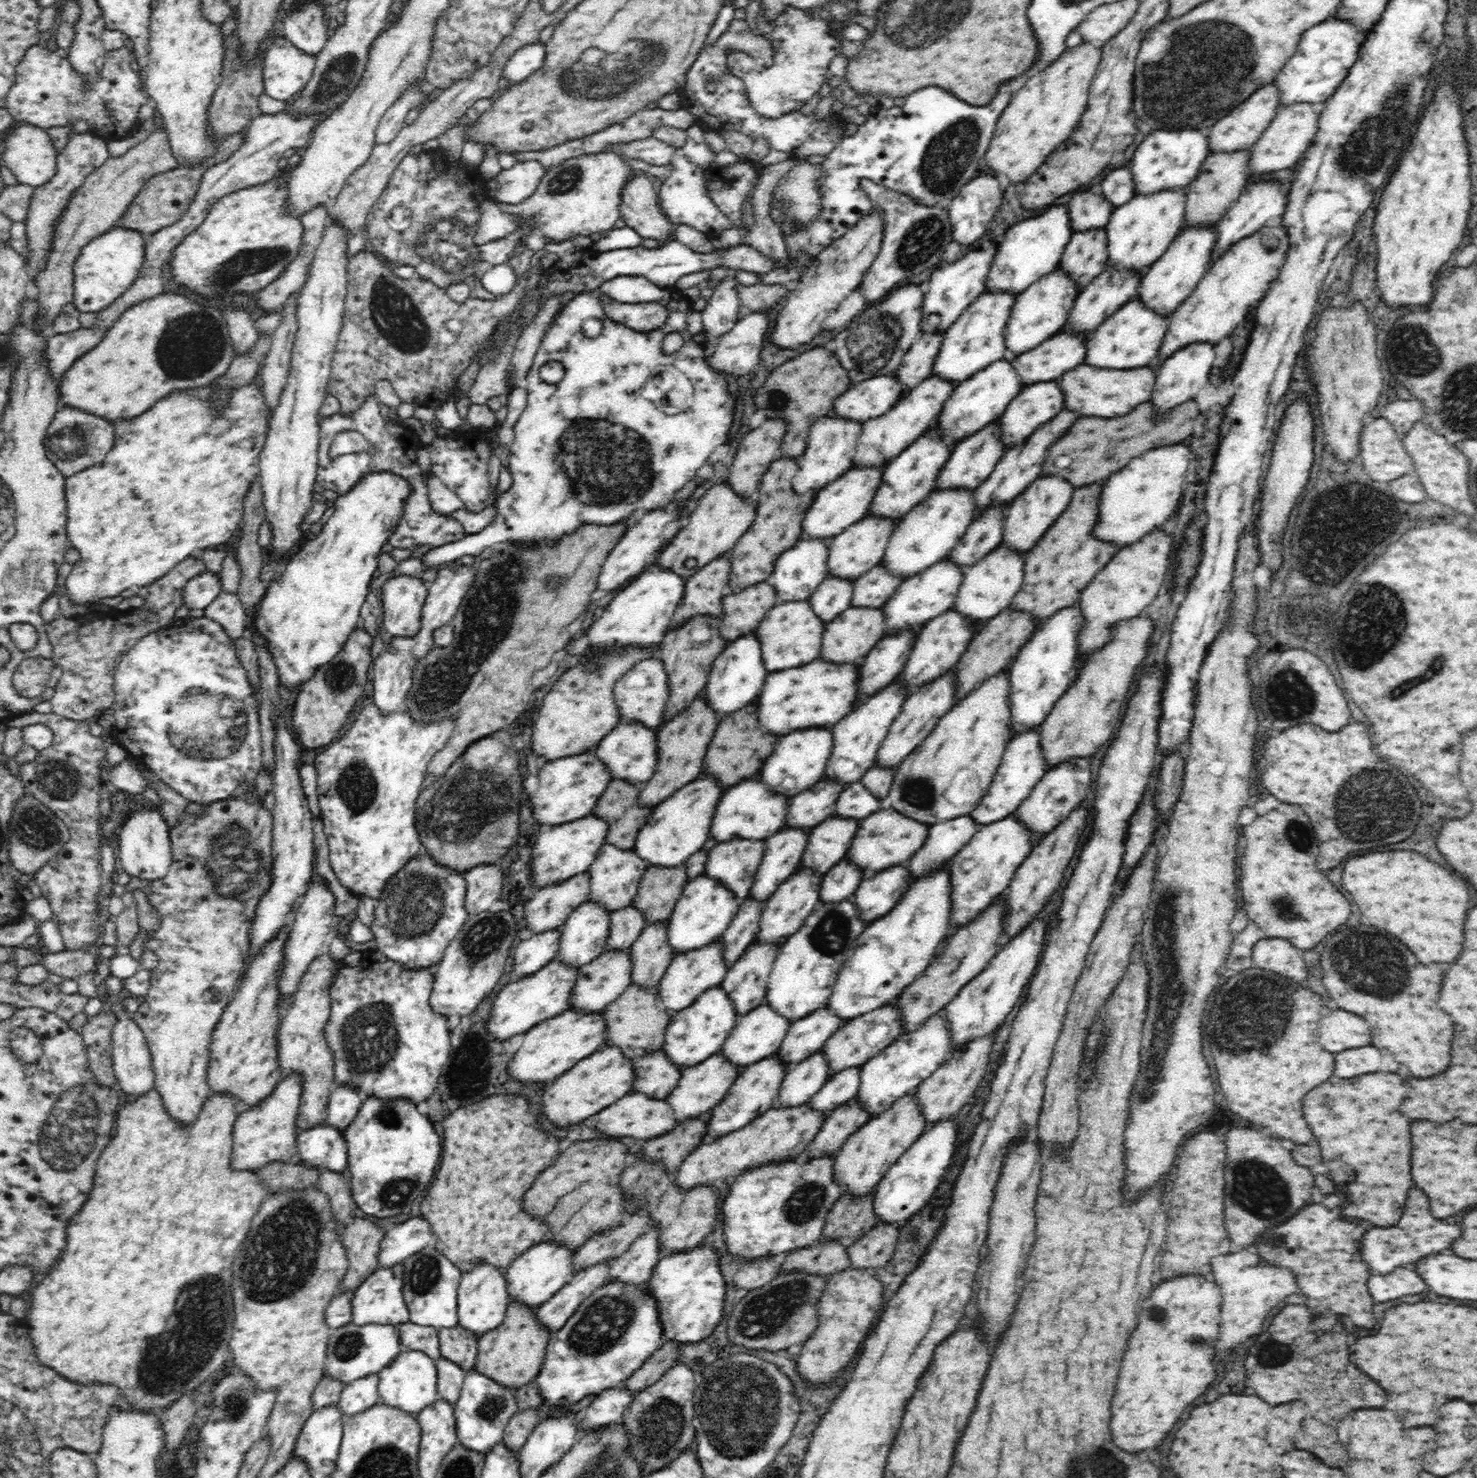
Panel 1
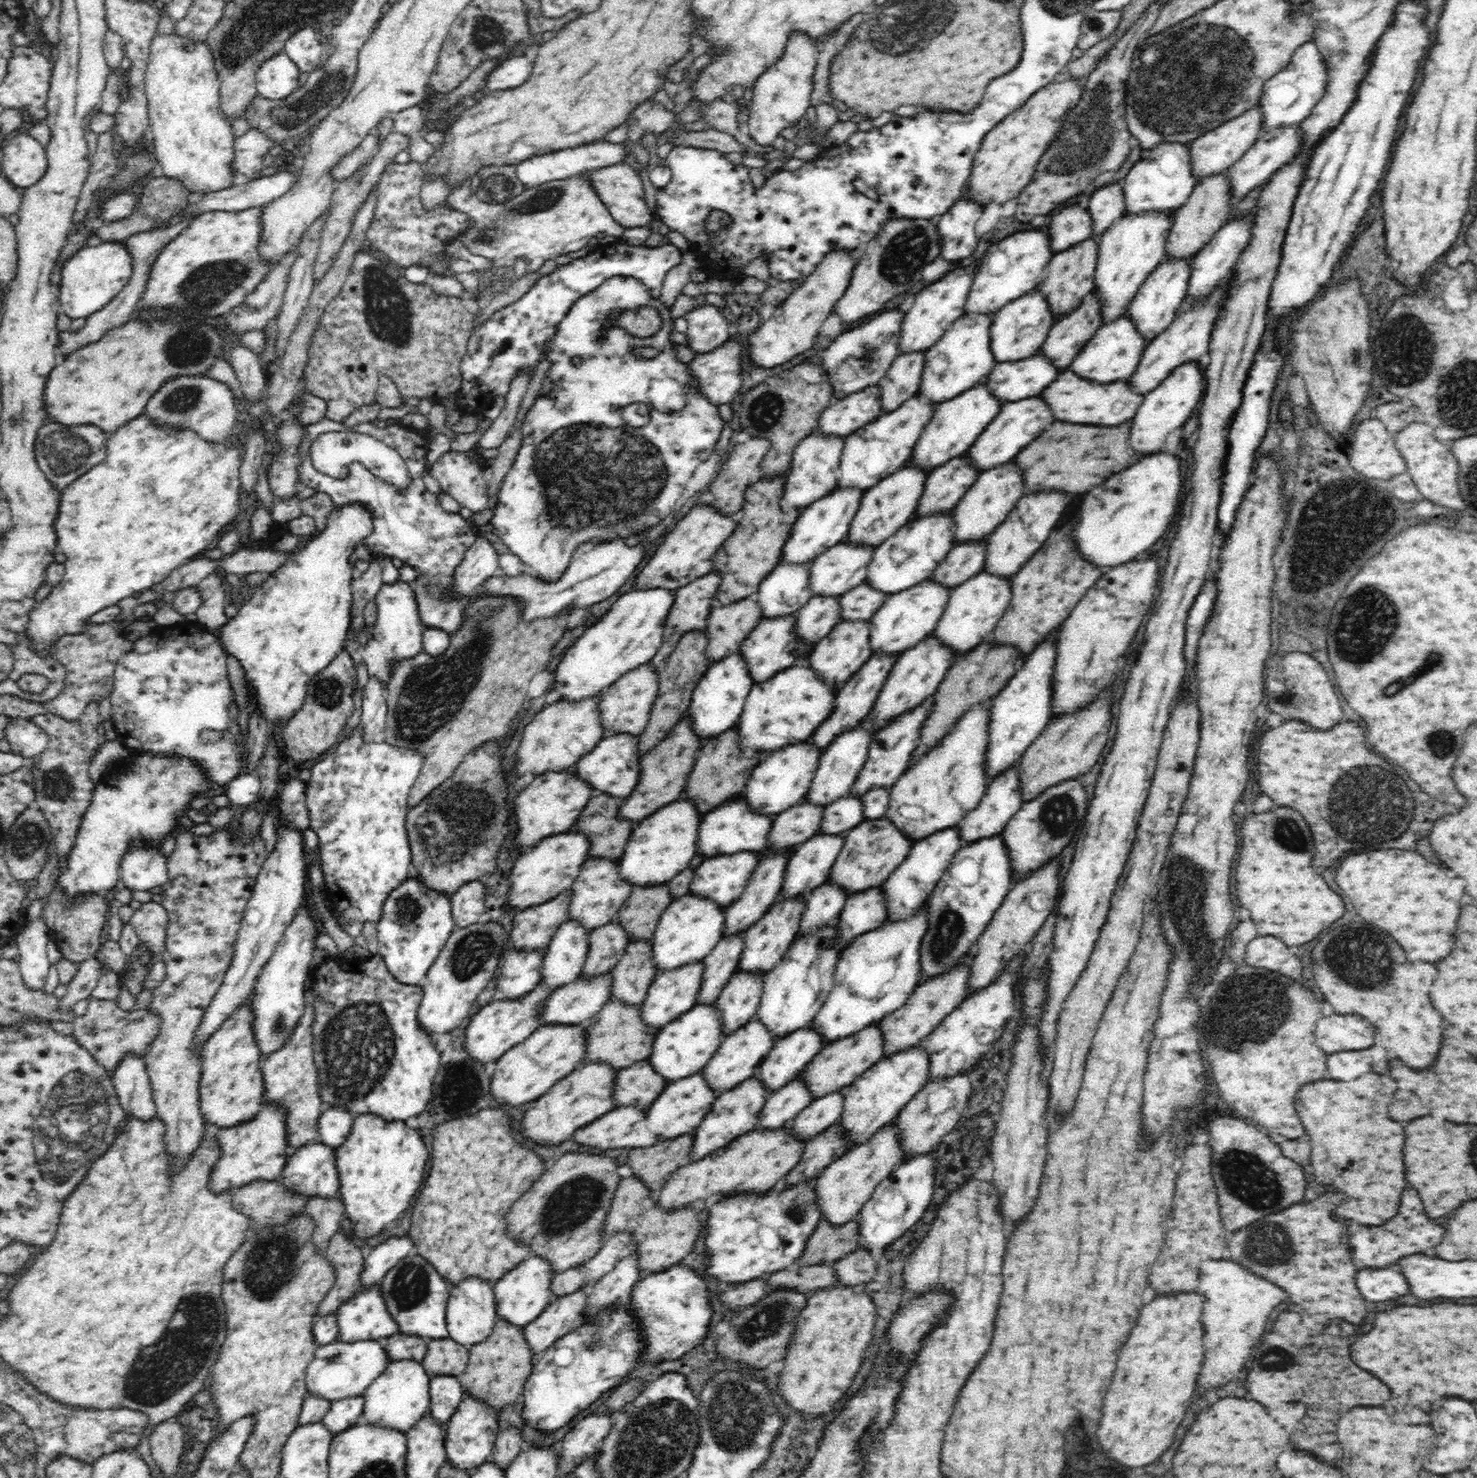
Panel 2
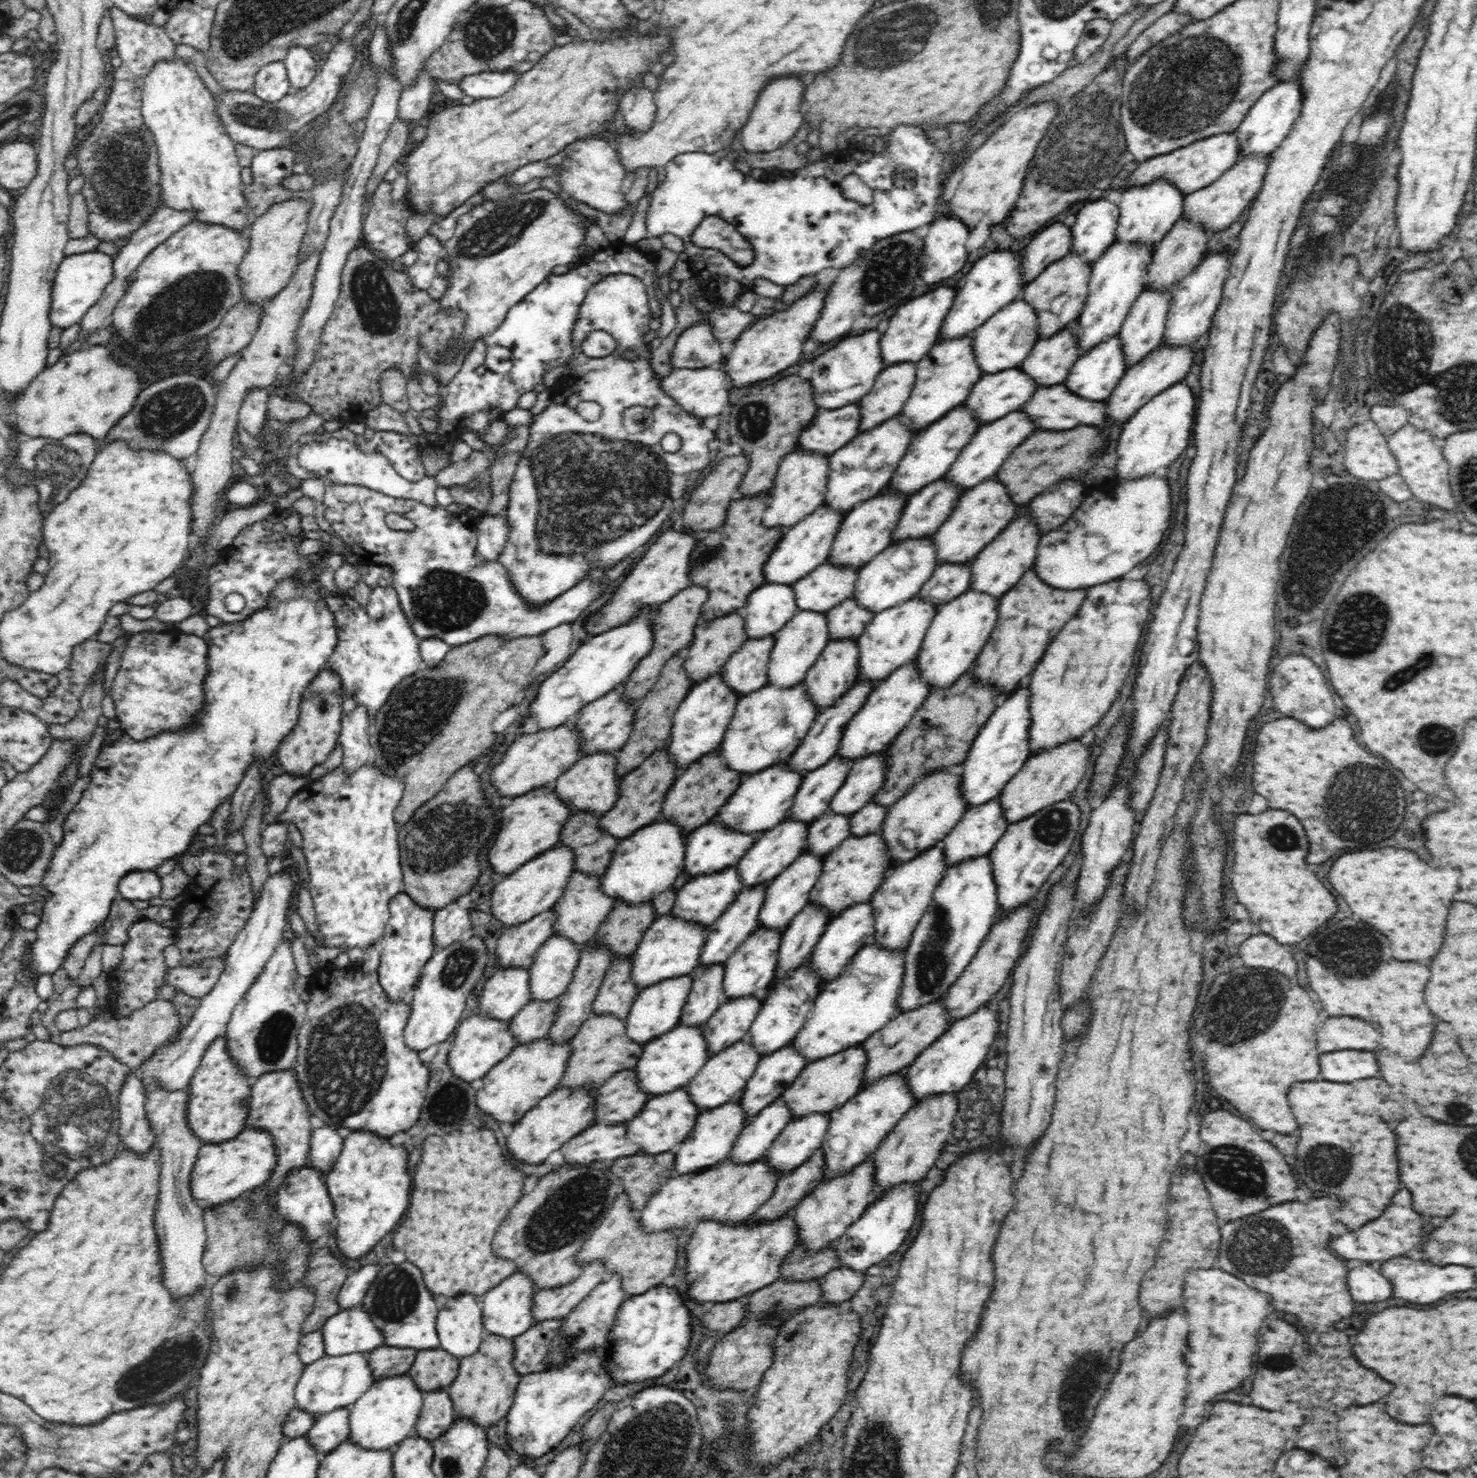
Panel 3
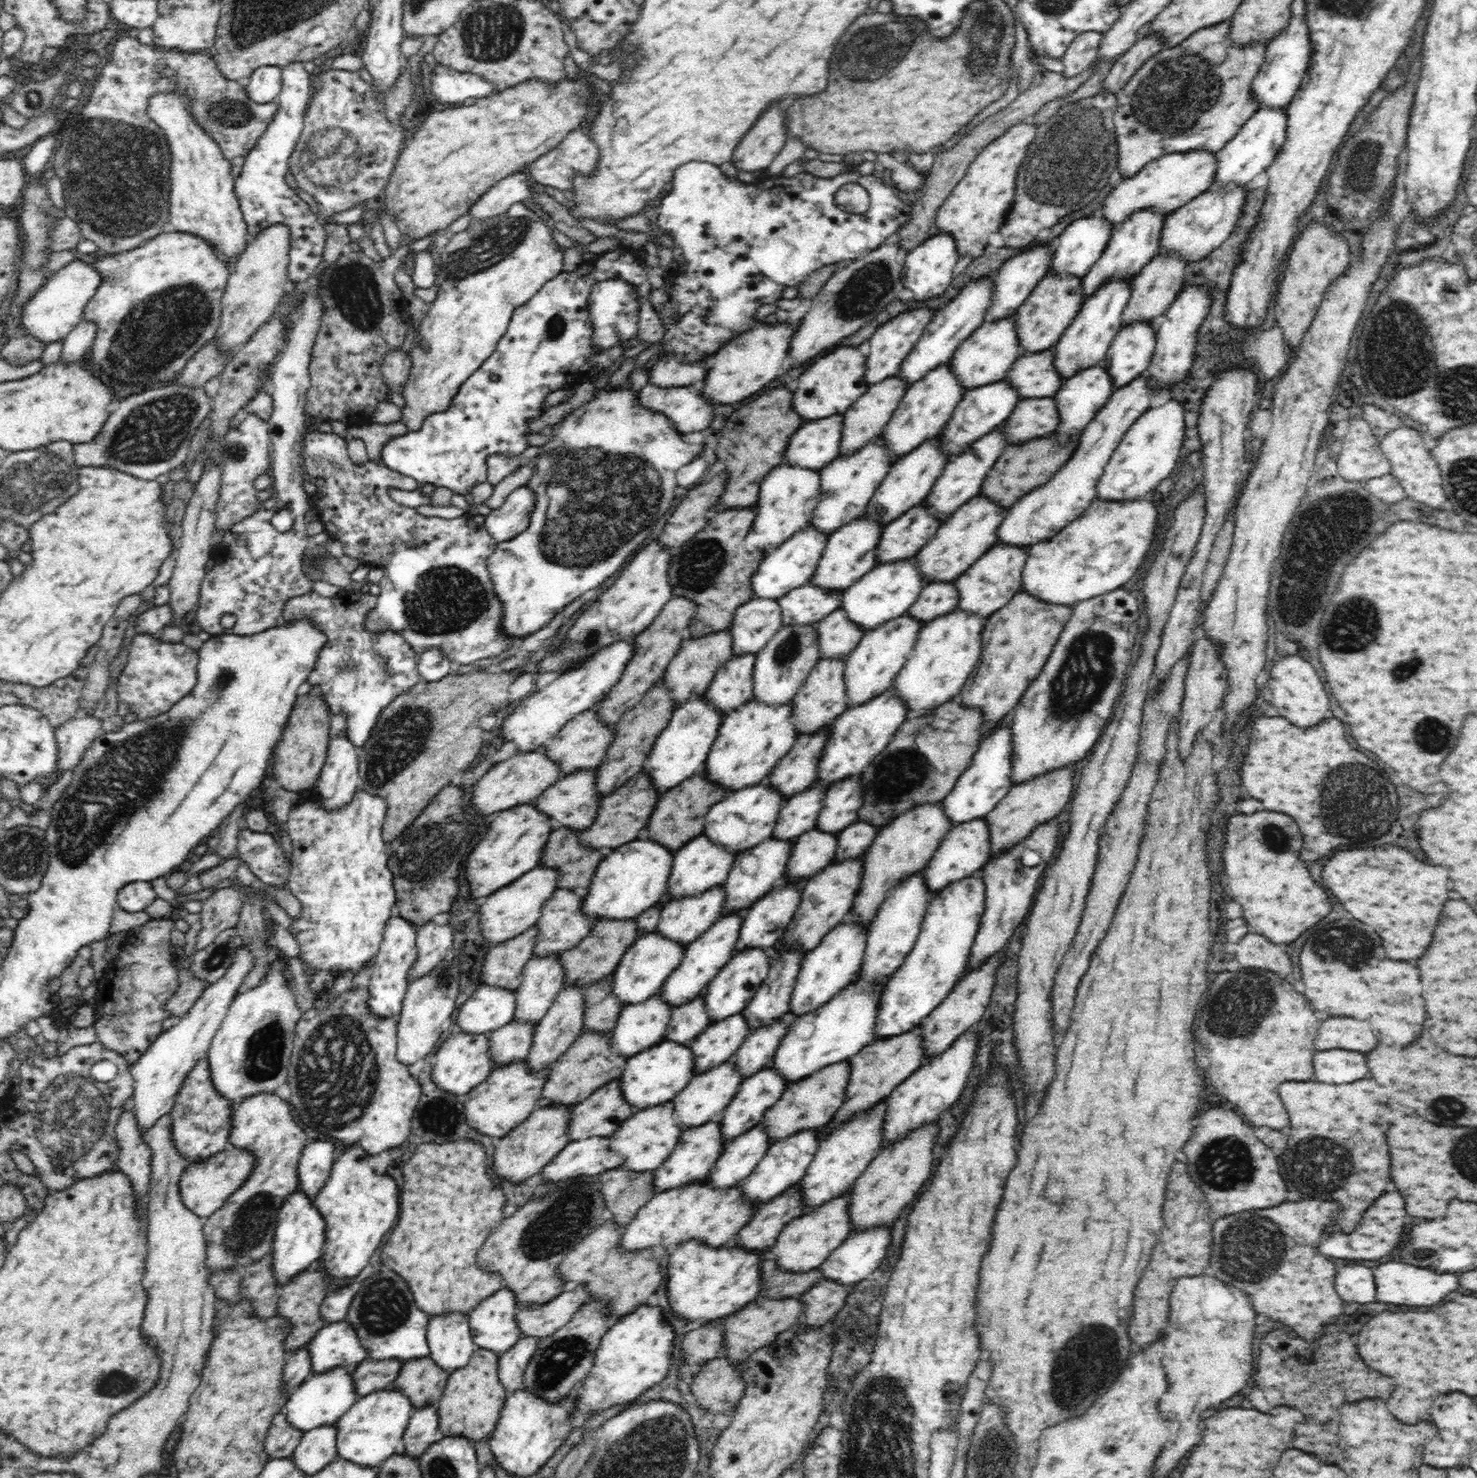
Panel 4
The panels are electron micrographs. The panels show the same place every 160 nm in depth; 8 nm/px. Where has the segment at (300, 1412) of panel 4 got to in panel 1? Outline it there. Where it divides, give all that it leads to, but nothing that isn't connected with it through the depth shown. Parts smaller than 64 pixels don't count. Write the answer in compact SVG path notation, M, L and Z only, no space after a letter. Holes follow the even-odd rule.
M350 1322L330 1332L326 1351L323 1374L345 1385L350 1384L368 1374L379 1374L385 1365L390 1364L401 1353L399 1327L394 1324L380 1323L356 1326Z

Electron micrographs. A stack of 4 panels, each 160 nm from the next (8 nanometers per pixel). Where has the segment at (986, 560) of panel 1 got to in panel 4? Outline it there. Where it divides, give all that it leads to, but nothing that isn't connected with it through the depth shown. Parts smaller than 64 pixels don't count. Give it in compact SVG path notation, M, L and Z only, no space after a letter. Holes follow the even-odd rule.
M956 608L923 625L915 648L896 675L892 686L911 715L922 715L956 698L981 655L981 632L986 621L978 615Z

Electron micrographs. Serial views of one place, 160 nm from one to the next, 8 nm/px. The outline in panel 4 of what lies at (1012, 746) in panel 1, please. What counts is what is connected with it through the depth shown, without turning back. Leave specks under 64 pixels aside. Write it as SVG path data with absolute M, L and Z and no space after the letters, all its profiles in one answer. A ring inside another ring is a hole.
M984 818L954 825L939 844L929 863L923 868L923 879L931 892L931 898L949 883L979 873L985 863L989 862L989 850L990 833Z

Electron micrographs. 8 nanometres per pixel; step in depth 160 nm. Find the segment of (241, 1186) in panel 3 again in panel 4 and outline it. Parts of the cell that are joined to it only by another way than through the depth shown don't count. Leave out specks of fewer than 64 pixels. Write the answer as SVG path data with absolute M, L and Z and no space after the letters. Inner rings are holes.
M233 1145L228 1146L222 1152L206 1158L206 1160L188 1165L179 1180L180 1198L188 1210L191 1210L196 1216L207 1218L222 1208L227 1198L247 1181L254 1168L255 1156L251 1150L242 1150Z

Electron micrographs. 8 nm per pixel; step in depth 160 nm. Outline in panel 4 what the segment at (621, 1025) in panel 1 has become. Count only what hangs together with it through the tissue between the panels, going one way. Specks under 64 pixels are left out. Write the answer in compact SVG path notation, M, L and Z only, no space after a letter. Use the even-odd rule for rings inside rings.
M592 1030L582 1032L572 1046L561 1054L560 1058L556 1059L556 1062L553 1062L548 1069L548 1082L544 1084L541 1103L573 1106L588 1098L608 1081L619 1079L624 1072L627 1058L615 1053L609 1045L610 1037L611 1031L604 1032L604 1034Z

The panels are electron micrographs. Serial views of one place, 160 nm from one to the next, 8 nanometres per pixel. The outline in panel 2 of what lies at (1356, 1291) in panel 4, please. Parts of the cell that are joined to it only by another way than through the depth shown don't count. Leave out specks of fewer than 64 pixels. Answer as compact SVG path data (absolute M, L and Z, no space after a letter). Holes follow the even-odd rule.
M1358 1270L1356 1284L1364 1300L1368 1302L1384 1302L1398 1296L1408 1294L1408 1284L1404 1276L1396 1270Z

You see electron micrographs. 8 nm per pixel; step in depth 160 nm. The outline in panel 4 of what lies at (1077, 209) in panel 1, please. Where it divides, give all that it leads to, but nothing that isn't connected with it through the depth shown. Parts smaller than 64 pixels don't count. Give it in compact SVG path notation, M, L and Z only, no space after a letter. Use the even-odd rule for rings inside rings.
M1055 241L1049 244L1034 244L1023 253L1010 258L1010 260L1002 264L1002 267L993 274L993 288L995 288L993 292L995 293L987 310L985 320L1000 320L1000 318L1006 318L1006 316L1017 313L1017 308L1024 304L1030 292L1036 288L1038 281L1048 274L1050 264L1052 264L1051 256L1055 249L1054 244Z

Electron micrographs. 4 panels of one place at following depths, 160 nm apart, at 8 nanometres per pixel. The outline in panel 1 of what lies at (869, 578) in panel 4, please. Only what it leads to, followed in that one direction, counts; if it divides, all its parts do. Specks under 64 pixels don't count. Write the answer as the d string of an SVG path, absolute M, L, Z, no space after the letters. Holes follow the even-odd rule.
M974 489L933 491L921 504L897 520L896 530L884 551L881 565L894 576L904 579L916 576L949 556L977 514Z

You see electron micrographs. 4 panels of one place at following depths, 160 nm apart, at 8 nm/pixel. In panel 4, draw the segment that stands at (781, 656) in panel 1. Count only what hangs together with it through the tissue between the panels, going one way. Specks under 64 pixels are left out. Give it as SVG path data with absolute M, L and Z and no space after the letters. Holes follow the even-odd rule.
M755 654L734 655L715 674L704 697L724 715L753 698Z

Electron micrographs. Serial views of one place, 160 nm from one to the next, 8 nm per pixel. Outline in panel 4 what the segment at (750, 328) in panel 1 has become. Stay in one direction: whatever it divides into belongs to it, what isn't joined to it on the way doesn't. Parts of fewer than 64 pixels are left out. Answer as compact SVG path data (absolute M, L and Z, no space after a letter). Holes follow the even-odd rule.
M648 383L648 385L639 390L639 403L648 410L654 410L655 412L659 410L659 412L663 412L671 421L673 430L677 430L680 434L684 435L689 432L704 430L712 422L712 418L714 418L712 411L714 402L707 400L701 394L697 385L660 388L659 386Z

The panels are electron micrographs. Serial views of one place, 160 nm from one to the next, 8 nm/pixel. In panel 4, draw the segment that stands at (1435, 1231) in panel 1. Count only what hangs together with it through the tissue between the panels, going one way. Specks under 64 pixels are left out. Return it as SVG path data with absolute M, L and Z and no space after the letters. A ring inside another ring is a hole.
M1386 1192L1382 1194L1362 1216L1360 1224L1352 1234L1348 1234L1348 1246L1350 1256L1348 1260L1378 1260L1386 1254L1390 1254L1398 1242L1402 1242L1406 1226L1406 1212L1404 1212L1404 1200L1398 1192Z

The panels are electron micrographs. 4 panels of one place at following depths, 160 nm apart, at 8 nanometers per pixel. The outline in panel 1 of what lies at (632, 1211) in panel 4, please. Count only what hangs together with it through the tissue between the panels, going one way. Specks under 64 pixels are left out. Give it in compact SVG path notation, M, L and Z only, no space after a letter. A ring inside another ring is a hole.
M702 1115L678 1123L670 1132L643 1142L644 1159L661 1162L674 1175L684 1159L705 1141L707 1126L707 1116Z

